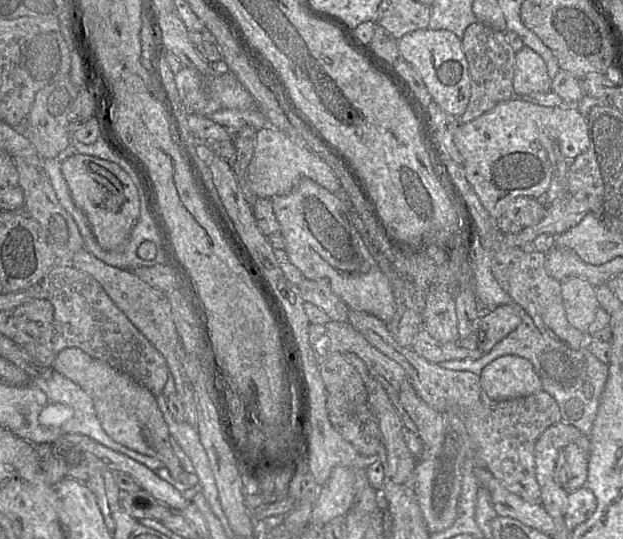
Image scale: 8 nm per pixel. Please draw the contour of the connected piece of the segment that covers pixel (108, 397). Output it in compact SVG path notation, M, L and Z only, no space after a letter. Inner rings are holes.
M76 347L61 350L53 361L53 368L65 377L71 379L83 388L92 398L97 418L106 431L115 441L140 453L157 457L169 469L172 477L186 486L195 487L198 484L196 473L188 473L182 467L179 458L175 455L169 442L169 428L163 417L156 396L130 375L117 370L107 362L91 357L83 349Z

